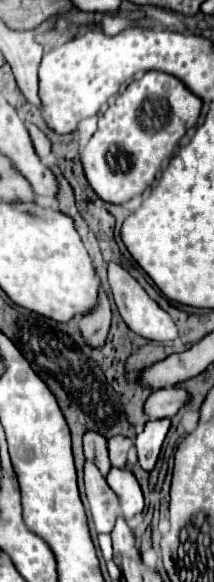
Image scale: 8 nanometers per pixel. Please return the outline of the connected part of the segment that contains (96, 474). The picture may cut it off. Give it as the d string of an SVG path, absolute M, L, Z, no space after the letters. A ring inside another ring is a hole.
M90 460L84 462L84 486L86 486L86 496L90 502L90 512L92 512L96 530L100 534L112 532L114 520L120 514L120 504L114 490L108 486L106 478Z

